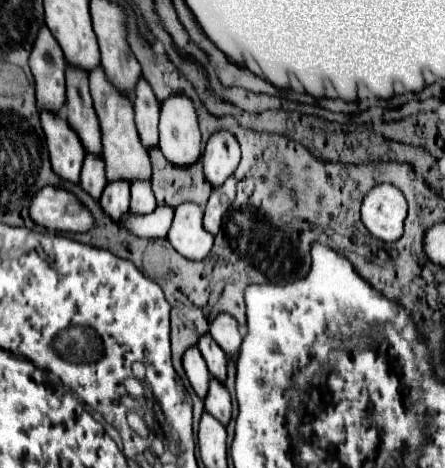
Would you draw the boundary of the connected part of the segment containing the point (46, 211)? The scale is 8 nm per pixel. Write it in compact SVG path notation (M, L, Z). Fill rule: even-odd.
M45 186L31 200L31 220L47 230L87 232L93 218L87 208L67 190Z

